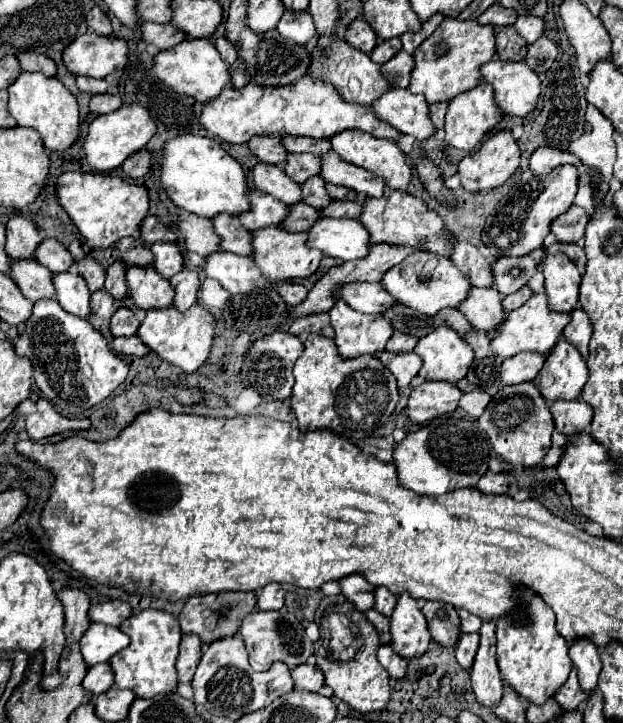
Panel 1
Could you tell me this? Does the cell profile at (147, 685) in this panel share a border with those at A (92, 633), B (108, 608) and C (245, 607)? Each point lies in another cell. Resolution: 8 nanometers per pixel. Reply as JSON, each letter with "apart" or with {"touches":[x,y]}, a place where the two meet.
{"A":{"touches":[123,647]},"B":{"touches":[126,619]},"C":{"touches":[179,625]}}

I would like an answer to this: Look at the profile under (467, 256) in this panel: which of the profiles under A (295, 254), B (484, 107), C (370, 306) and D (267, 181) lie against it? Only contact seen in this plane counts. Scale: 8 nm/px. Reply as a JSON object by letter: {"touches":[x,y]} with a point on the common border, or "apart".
{"A":"apart","B":"apart","C":"apart","D":"apart"}

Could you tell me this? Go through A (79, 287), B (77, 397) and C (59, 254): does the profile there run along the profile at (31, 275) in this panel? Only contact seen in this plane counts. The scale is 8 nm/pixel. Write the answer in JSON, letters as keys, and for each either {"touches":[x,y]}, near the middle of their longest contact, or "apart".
{"A":{"touches":[52,285]},"B":{"touches":[43,297]},"C":{"touches":[43,265]}}

